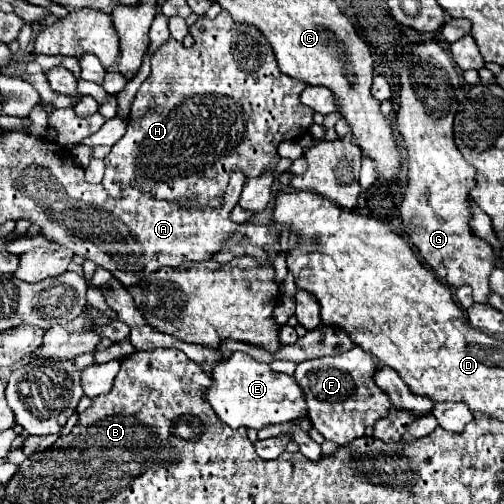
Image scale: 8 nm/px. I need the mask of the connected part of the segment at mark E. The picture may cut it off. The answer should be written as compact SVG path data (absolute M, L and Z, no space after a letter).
M233 353L215 367L211 377L213 387L207 389L207 401L215 409L217 417L233 429L243 425L259 431L267 425L291 423L309 415L305 395L291 375L277 373L267 363L259 363L245 353Z

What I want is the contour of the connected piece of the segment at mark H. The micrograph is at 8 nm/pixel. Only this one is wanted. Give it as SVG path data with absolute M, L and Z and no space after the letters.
M221 11L215 19L199 17L189 27L189 31L191 31L191 35L195 39L195 43L189 49L183 47L183 43L169 37L151 57L151 75L143 81L143 85L139 87L137 97L135 97L135 101L131 105L131 121L127 125L127 133L111 147L111 153L105 157L103 185L107 187L107 191L111 195L119 195L121 187L131 185L131 187L141 187L141 191L149 191L149 193L157 195L157 199L181 199L181 203L197 201L197 203L217 205L217 203L221 203L221 195L223 195L223 191L225 191L225 187L229 183L229 175L233 171L243 171L247 177L259 177L259 175L271 171L271 163L277 159L277 145L283 139L293 141L293 139L305 135L307 129L313 123L313 111L309 111L309 107L301 107L301 101L297 99L297 95L301 93L301 87L305 83L301 83L299 79L293 79L293 77L279 71L273 49L267 43L267 39L263 39L259 29L255 29L251 25L235 23L227 11Z

